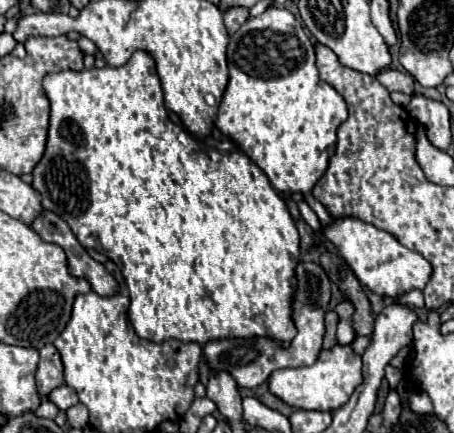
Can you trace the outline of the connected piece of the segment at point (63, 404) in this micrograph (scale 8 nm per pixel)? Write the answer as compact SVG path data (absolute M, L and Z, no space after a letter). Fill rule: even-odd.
M67 385L53 389L53 391L49 393L49 401L51 401L51 403L55 403L61 411L67 411L69 407L73 407L73 405L77 405L77 403L79 403L77 393L75 393L71 387L67 387Z

